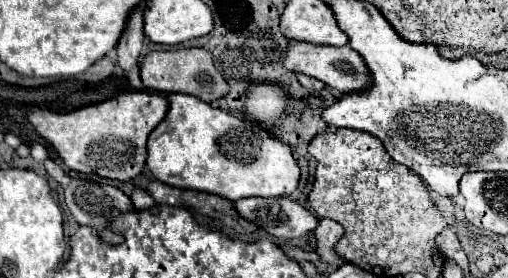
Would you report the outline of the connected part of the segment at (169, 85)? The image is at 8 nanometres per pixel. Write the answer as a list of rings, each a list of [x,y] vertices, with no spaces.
[[[175,49],[175,51],[151,51],[141,61],[141,79],[147,89],[163,93],[187,93],[207,103],[217,101],[229,93],[229,85],[215,69],[211,53],[203,49]]]

